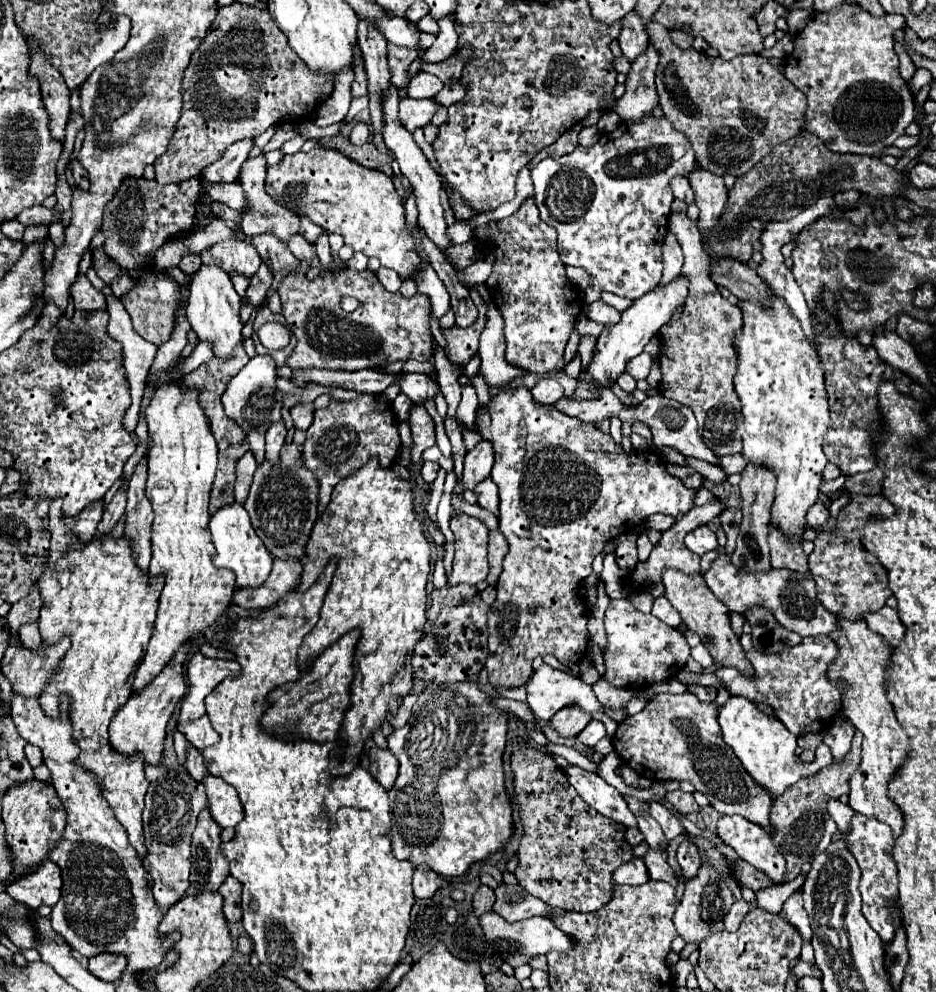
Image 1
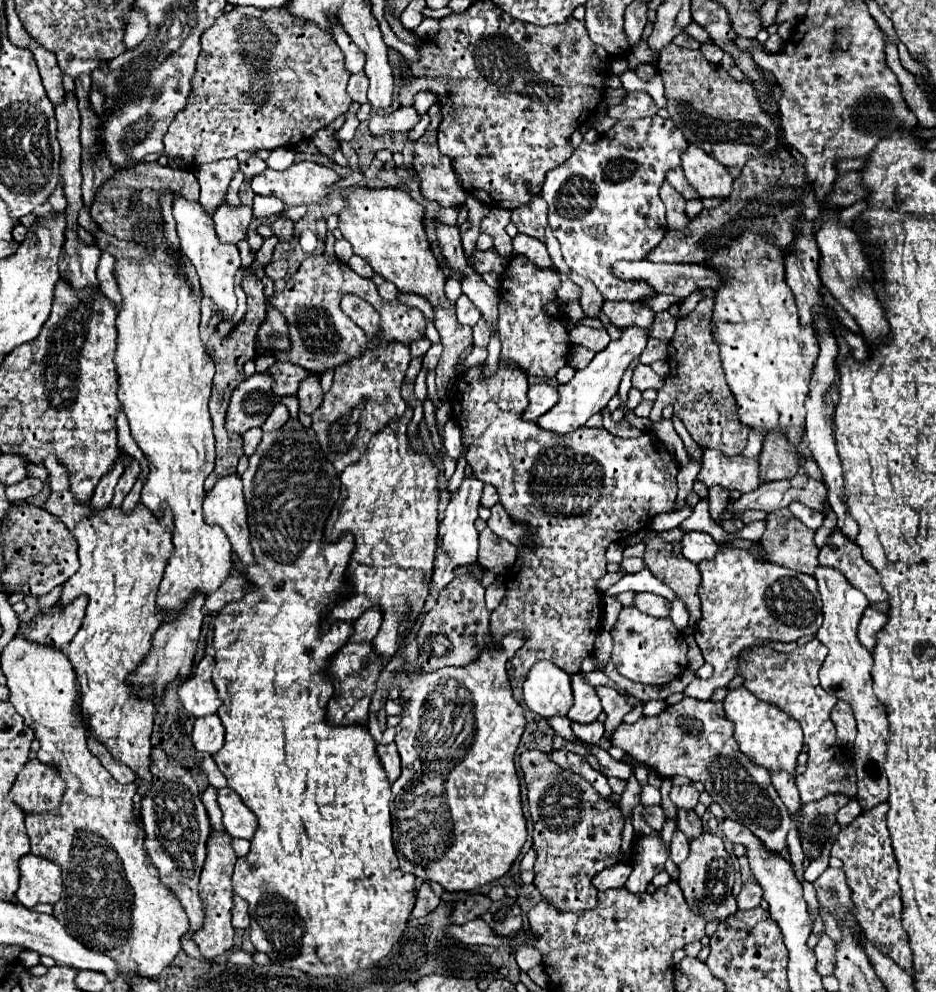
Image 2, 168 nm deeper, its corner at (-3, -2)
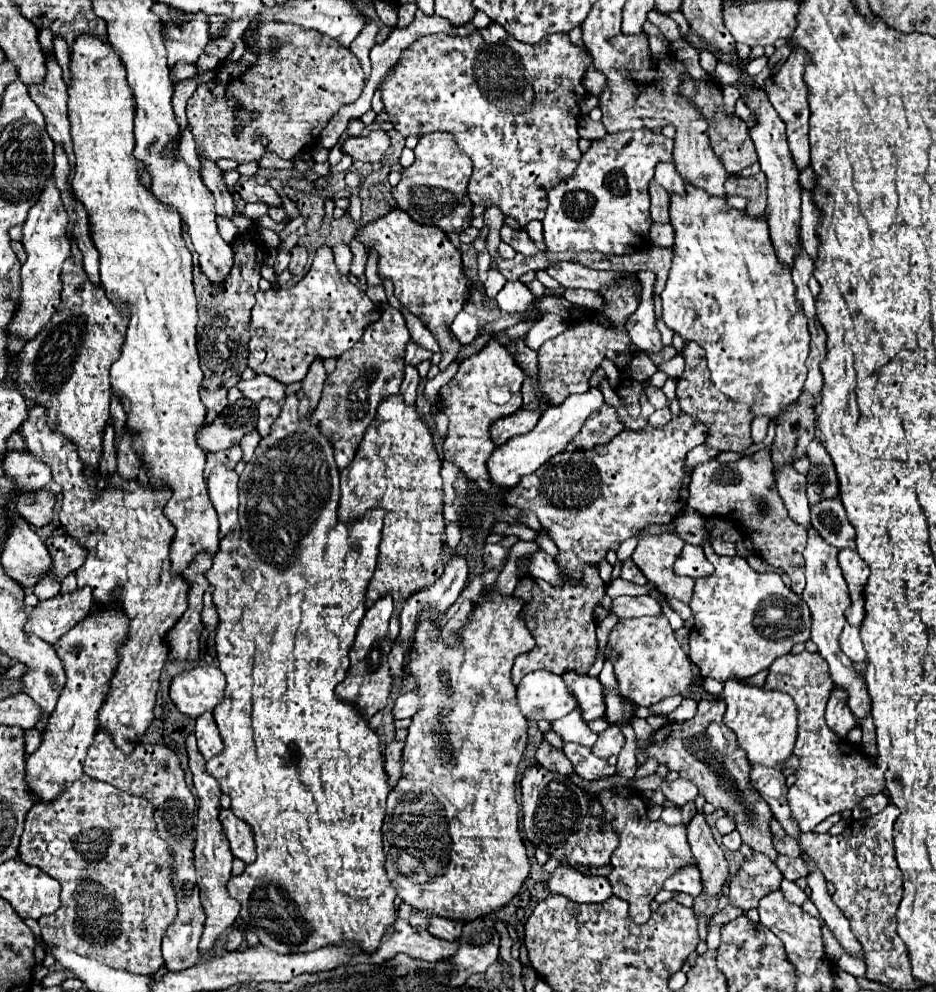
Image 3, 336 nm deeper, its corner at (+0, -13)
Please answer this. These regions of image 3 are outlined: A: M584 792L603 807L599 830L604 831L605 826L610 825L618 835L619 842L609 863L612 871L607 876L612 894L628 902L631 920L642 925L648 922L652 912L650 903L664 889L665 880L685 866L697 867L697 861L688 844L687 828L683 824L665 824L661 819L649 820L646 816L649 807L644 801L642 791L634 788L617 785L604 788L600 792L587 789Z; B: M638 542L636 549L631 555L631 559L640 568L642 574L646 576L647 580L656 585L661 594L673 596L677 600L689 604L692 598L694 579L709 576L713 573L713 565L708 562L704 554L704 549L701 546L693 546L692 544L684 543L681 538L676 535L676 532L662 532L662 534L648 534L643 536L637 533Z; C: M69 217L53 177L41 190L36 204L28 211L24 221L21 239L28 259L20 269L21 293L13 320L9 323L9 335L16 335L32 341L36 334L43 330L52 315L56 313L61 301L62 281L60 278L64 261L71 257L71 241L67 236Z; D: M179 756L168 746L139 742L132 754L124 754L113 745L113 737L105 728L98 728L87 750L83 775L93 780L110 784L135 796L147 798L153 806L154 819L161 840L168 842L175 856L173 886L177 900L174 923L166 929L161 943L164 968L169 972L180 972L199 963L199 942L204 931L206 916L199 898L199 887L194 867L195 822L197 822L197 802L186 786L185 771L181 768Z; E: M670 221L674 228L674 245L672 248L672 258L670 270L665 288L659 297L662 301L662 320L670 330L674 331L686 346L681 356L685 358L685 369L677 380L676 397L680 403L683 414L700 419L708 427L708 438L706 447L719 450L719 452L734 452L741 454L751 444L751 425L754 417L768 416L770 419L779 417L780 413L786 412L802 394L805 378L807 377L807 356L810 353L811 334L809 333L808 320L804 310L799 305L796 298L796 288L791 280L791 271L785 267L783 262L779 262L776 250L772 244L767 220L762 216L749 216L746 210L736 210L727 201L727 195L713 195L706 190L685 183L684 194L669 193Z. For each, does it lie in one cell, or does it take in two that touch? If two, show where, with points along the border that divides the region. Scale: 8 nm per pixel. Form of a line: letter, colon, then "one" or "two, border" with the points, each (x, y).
A: one
B: two, border (685, 543), (673, 562), (672, 569), (677, 574), (688, 575), (693, 579)
C: one
D: one
E: two, border (686, 342), (694, 341), (705, 353), (712, 383), (733, 400), (743, 401), (753, 417)

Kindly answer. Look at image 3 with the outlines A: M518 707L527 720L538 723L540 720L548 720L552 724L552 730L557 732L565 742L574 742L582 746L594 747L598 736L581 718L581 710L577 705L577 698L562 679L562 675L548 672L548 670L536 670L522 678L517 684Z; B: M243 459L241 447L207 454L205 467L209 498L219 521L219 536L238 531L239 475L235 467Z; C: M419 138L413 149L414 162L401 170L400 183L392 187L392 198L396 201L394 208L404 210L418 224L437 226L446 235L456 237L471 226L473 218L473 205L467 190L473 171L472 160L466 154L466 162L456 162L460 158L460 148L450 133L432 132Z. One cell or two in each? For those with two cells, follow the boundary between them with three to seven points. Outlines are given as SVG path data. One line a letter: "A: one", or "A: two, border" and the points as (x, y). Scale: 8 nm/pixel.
A: two, border (577, 705), (566, 715), (557, 717), (551, 722)
B: two, border (234, 469), (218, 464), (206, 474)
C: one

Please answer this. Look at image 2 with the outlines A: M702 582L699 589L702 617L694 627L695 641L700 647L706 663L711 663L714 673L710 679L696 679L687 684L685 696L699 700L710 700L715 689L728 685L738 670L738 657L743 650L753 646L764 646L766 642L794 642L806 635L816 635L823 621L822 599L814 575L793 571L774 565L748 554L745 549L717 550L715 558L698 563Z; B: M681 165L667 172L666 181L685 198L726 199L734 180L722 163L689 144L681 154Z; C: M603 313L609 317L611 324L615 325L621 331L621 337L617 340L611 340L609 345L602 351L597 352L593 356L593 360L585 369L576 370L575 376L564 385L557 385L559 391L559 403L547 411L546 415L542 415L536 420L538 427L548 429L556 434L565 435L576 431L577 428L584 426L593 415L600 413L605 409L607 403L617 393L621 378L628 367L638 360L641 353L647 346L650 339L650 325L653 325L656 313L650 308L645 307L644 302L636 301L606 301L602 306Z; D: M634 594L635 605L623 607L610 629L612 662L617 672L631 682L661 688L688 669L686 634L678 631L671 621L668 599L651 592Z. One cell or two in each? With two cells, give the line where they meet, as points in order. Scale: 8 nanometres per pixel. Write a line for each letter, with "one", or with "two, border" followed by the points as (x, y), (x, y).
A: one
B: two, border (680, 165), (687, 182), (699, 197)
C: two, border (649, 327), (631, 325), (622, 329)
D: two, border (633, 606), (647, 614), (669, 618)

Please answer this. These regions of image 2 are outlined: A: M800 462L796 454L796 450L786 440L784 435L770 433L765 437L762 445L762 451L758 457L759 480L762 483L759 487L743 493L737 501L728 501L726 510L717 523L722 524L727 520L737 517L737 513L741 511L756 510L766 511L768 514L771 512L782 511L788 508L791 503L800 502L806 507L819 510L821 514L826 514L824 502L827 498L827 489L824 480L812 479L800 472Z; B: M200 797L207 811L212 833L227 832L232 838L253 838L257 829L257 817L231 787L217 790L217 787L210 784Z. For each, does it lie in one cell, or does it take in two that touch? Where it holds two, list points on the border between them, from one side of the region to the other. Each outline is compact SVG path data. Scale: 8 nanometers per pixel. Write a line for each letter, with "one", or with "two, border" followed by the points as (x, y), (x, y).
A: two, border (799, 473), (790, 478), (772, 479), (762, 482)
B: two, border (218, 790), (217, 801), (224, 831)

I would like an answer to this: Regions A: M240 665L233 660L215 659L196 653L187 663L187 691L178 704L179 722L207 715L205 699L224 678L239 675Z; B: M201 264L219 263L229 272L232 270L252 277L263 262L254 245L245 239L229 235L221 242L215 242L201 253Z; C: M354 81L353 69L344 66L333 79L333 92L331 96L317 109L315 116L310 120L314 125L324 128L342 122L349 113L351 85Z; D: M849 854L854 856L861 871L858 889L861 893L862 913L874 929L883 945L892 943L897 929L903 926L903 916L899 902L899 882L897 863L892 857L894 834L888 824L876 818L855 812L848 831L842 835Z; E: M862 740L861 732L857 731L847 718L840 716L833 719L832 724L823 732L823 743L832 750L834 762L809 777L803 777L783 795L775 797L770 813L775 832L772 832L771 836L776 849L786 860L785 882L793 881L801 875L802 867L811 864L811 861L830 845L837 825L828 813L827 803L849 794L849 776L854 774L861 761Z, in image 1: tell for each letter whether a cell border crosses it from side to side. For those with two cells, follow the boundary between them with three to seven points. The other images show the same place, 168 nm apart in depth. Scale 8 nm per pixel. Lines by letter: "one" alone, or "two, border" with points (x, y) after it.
A: one
B: one
C: one
D: one
E: two, border (856, 730), (847, 753), (834, 762)

